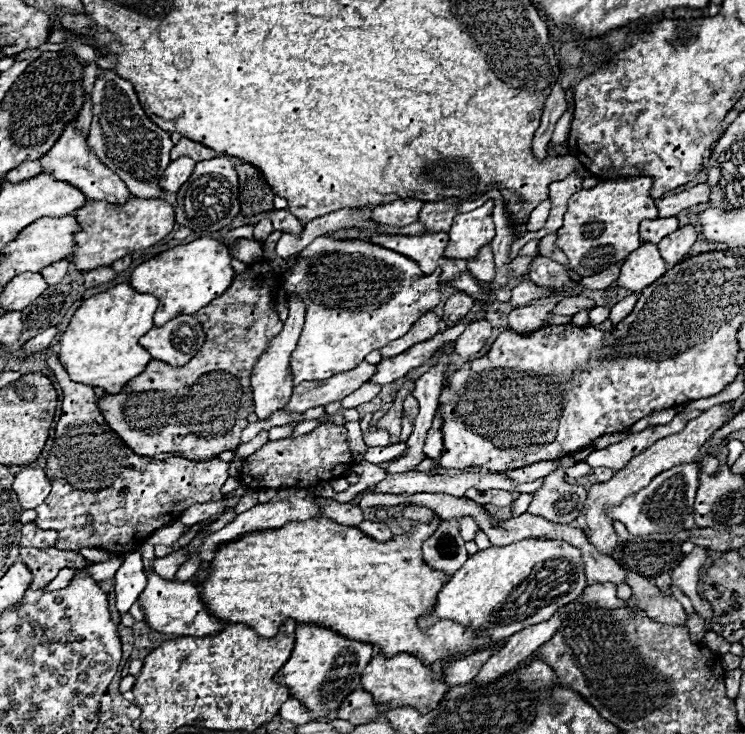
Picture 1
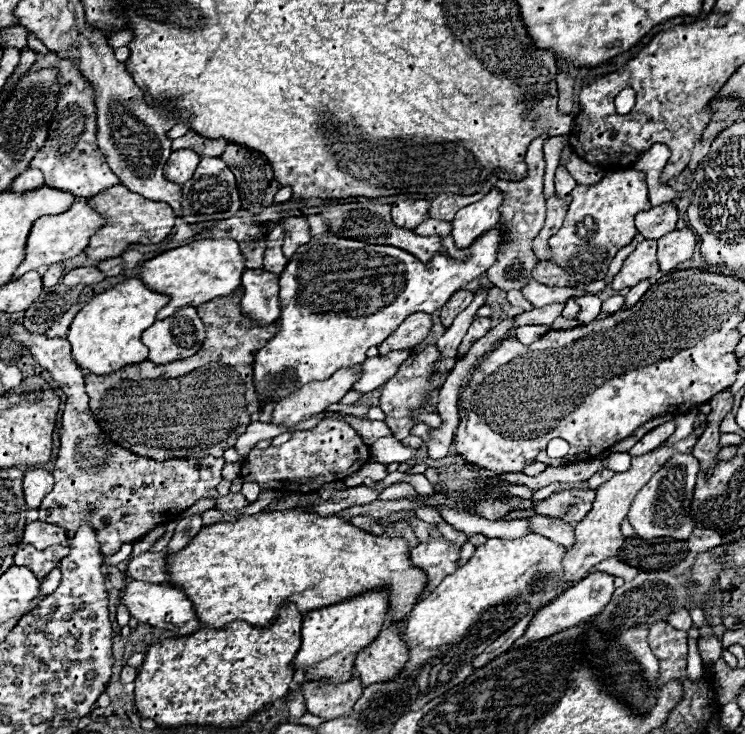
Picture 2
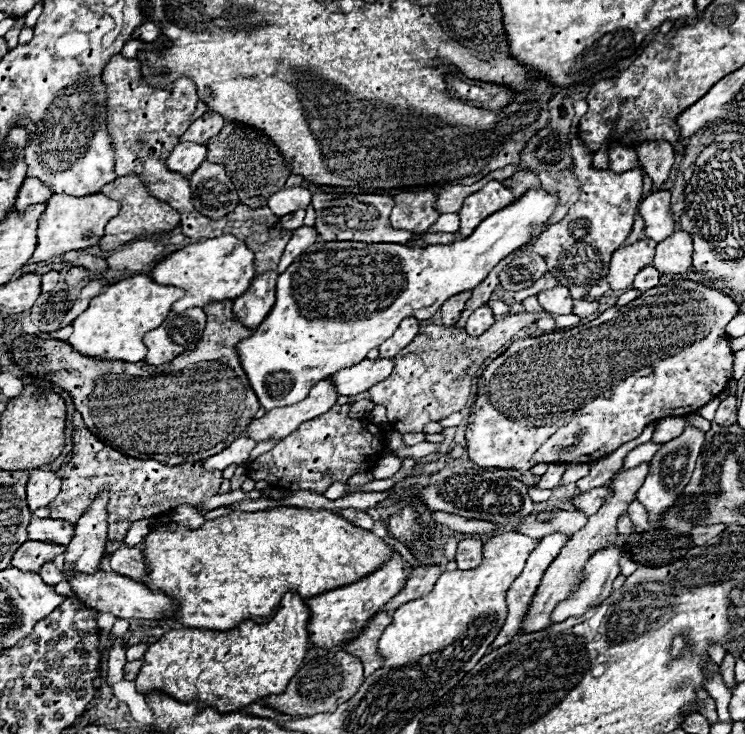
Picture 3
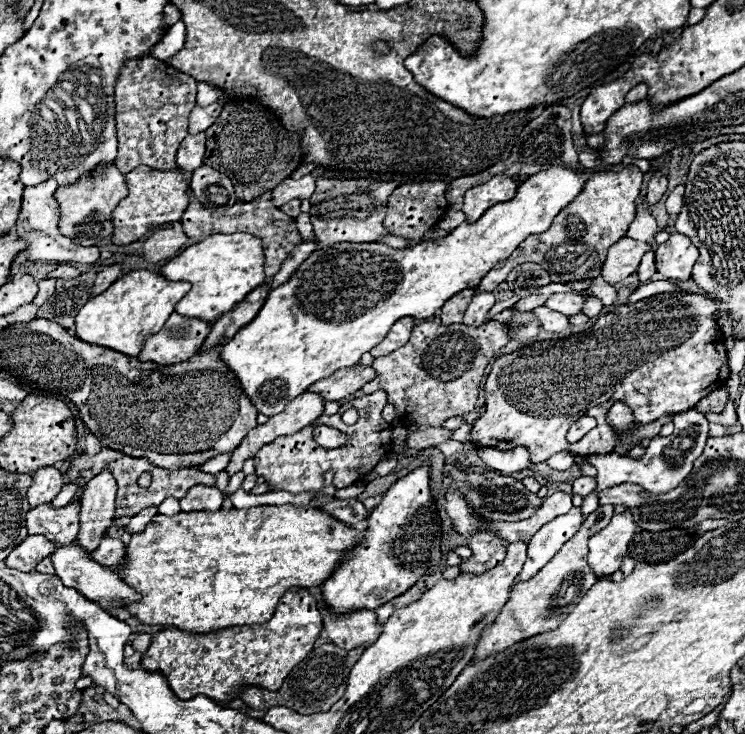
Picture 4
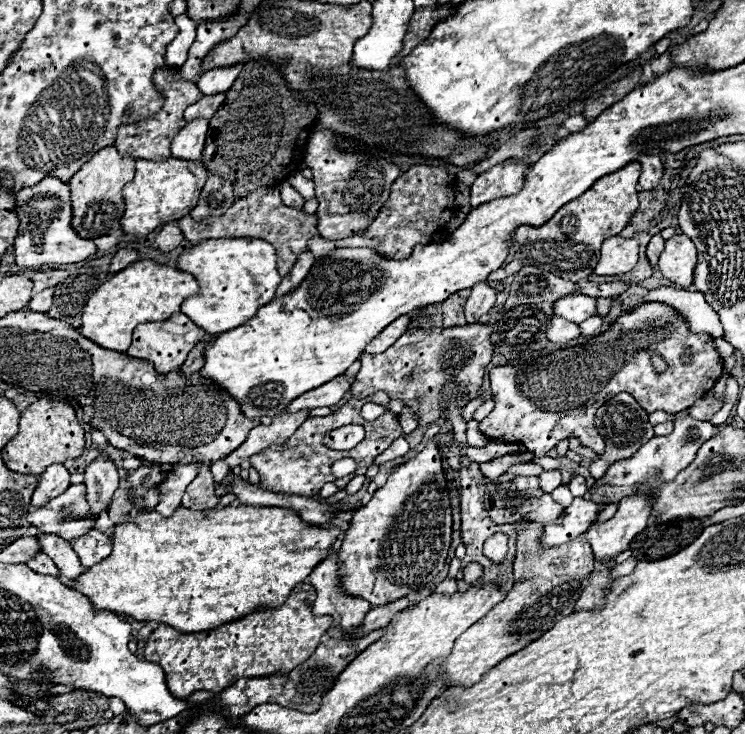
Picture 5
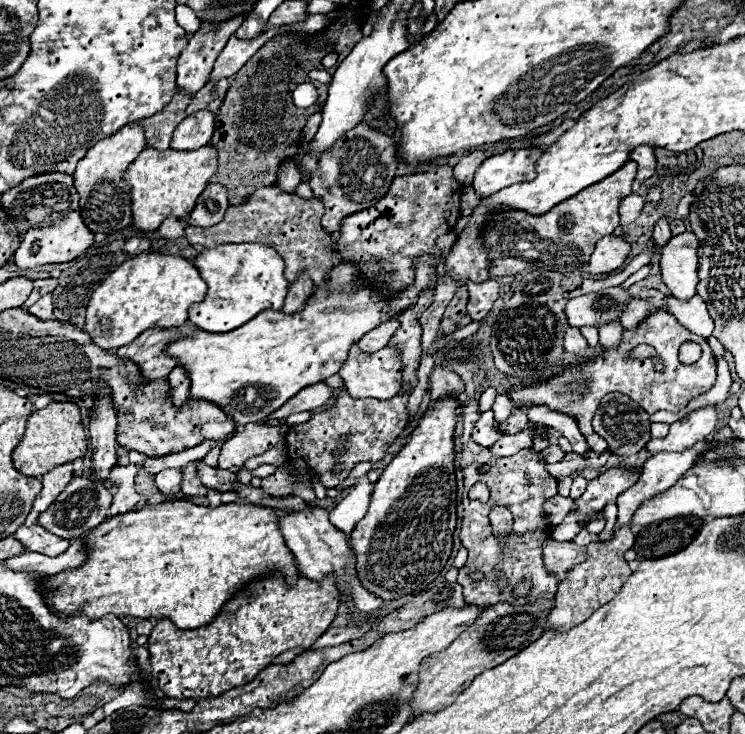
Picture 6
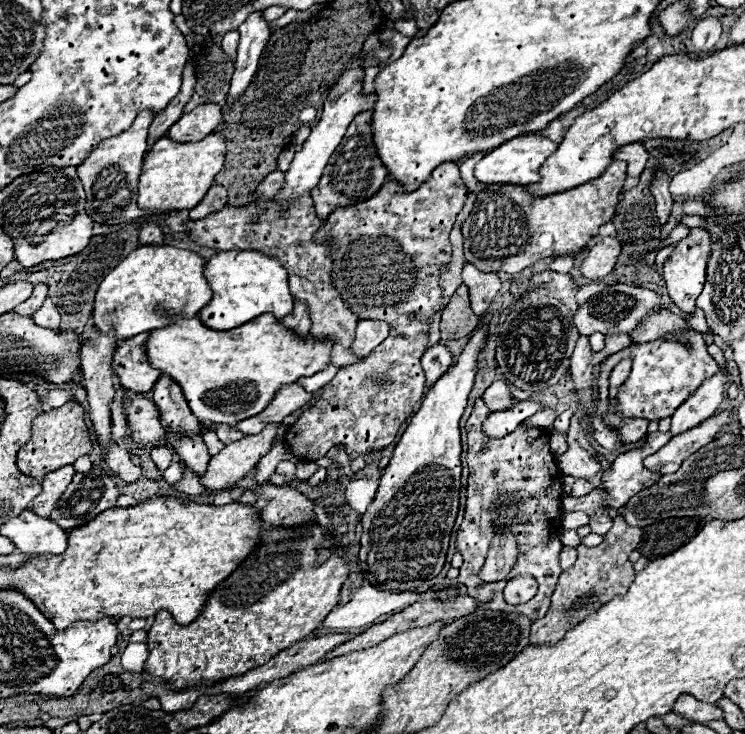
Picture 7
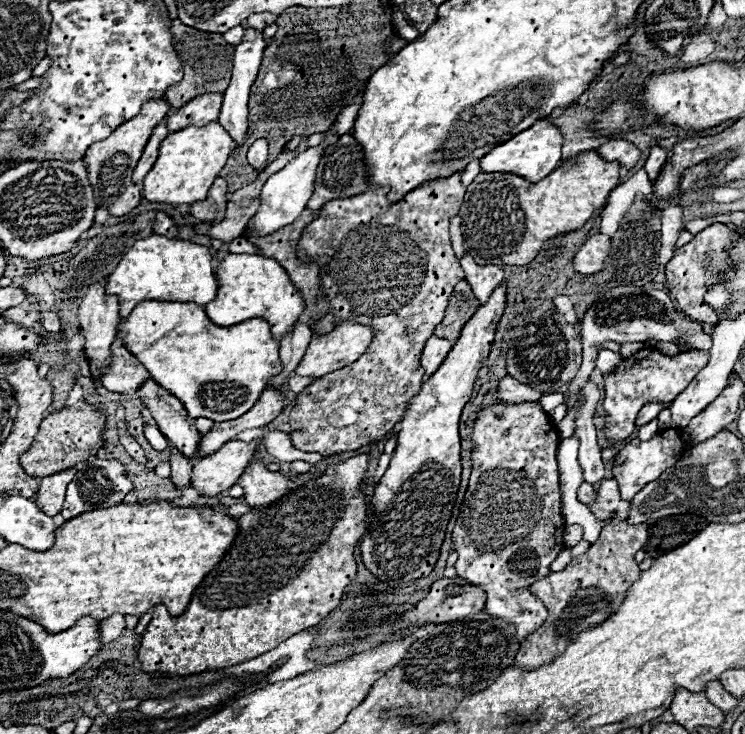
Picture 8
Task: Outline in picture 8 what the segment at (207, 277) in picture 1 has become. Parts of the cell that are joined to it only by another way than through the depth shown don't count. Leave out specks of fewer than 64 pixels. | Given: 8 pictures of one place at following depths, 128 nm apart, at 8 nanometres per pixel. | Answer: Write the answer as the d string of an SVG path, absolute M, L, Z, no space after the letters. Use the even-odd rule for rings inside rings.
M228 254L216 268L218 294L206 304L206 314L218 326L232 326L250 318L264 318L270 324L272 338L282 340L304 312L304 298L292 284L286 270L274 260L260 254Z

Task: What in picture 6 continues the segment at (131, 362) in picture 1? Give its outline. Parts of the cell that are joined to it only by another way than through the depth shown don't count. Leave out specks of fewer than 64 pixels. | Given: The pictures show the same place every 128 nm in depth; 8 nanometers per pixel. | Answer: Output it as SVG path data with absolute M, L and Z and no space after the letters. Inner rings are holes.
M160 252L138 254L122 262L94 290L86 310L86 332L104 350L120 348L148 328L182 326L188 320L188 308L202 302L206 292L208 286L190 260Z

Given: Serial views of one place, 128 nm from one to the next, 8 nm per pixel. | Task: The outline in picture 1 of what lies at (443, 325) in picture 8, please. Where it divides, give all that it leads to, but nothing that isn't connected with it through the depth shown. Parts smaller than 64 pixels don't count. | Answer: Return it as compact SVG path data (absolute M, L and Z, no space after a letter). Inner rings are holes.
M458 292L446 300L442 320L446 322L446 326L454 326L458 320L462 320L470 312L472 306L474 306L474 298L470 298L464 292Z

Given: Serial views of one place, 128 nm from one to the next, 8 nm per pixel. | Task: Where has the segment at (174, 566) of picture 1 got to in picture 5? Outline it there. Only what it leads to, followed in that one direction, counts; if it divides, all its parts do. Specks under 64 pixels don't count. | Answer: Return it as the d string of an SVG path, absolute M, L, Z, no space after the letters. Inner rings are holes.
M90 530L88 534L76 540L76 554L84 568L90 568L92 564L98 564L100 560L108 558L110 552L112 552L112 544L104 532Z

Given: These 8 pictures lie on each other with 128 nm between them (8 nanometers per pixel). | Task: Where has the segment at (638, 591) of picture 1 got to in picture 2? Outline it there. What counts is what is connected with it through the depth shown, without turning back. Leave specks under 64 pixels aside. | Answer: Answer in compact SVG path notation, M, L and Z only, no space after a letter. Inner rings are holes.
M608 558L608 560L600 562L600 564L596 564L592 570L602 570L602 572L606 570L606 572L610 572L612 576L620 576L620 578L624 578L626 582L632 580L632 578L638 574L638 570L636 570L634 566L628 566L628 564L620 562L618 558ZM684 610L674 612L674 616L670 616L670 618L668 618L668 624L672 624L672 626L674 626L674 628L678 628L678 630L684 630L684 632L690 632L690 628L692 628L690 614L688 614L688 612L684 612Z

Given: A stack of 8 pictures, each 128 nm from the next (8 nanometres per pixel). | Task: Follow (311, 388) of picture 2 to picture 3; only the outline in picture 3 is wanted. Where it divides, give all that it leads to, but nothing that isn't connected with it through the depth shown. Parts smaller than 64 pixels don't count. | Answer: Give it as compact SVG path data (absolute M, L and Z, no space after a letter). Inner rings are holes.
M320 380L320 384L314 384L304 400L292 406L274 408L264 418L252 420L252 424L246 428L246 436L254 442L282 440L284 436L292 434L302 422L314 420L320 414L328 412L336 404L336 398L336 388L332 388L328 380Z

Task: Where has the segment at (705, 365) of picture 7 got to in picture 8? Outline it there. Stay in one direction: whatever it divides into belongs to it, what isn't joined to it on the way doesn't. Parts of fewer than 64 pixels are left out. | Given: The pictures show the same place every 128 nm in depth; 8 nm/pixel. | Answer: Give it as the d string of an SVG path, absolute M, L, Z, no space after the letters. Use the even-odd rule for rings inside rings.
M644 348L626 358L610 376L606 376L606 438L622 442L632 434L636 414L648 402L670 404L690 382L700 368L708 362L708 352L692 350L680 352L680 356L664 356L654 348Z

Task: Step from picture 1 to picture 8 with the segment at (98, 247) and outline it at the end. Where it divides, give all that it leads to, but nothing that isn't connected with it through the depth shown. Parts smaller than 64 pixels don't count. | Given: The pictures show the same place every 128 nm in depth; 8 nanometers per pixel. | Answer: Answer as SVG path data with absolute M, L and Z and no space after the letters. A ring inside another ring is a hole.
M218 124L206 126L188 126L178 132L170 132L160 144L160 154L152 170L144 178L142 196L150 202L168 202L168 204L192 204L204 200L214 178L224 168L232 152L232 138Z

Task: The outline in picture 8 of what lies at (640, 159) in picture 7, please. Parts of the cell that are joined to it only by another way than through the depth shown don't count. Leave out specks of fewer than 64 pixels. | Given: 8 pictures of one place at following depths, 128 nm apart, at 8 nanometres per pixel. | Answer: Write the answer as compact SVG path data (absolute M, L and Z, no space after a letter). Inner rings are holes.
M612 138L612 140L604 142L596 152L598 152L606 162L618 160L620 164L626 164L628 168L632 168L632 166L638 162L638 158L640 158L640 150L638 150L632 142L618 140L618 138Z

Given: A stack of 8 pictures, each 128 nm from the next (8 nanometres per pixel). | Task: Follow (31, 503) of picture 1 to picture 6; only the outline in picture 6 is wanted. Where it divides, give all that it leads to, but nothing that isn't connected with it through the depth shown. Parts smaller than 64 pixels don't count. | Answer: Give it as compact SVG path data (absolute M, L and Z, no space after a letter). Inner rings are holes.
M64 464L64 466L58 466L58 468L46 472L42 476L42 492L36 496L32 508L36 512L44 512L56 500L56 496L64 490L64 484L68 484L68 480L72 480L72 476L74 476L72 464Z

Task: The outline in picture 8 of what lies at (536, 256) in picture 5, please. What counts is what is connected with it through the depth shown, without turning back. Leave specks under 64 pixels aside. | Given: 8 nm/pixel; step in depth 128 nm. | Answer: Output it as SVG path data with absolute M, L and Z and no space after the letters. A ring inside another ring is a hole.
M584 150L574 158L574 162L562 160L562 164L540 182L528 182L526 178L512 172L480 172L466 188L464 202L458 212L458 216L462 218L460 232L464 238L464 250L472 254L478 264L522 266L532 262L536 252L540 252L544 240L570 232L570 228L580 228L580 224L586 224L588 218L600 206L604 206L610 190L620 184L618 170L618 162L606 162L594 150Z

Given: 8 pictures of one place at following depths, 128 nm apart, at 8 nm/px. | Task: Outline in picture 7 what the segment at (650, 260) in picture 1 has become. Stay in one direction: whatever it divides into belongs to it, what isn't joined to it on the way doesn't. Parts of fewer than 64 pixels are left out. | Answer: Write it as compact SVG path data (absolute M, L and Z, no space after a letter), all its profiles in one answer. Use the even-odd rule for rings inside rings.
M610 236L600 238L588 250L588 256L582 260L582 266L580 266L582 276L590 278L590 280L600 280L606 274L610 274L620 256L620 246L622 244L616 238L610 238Z

